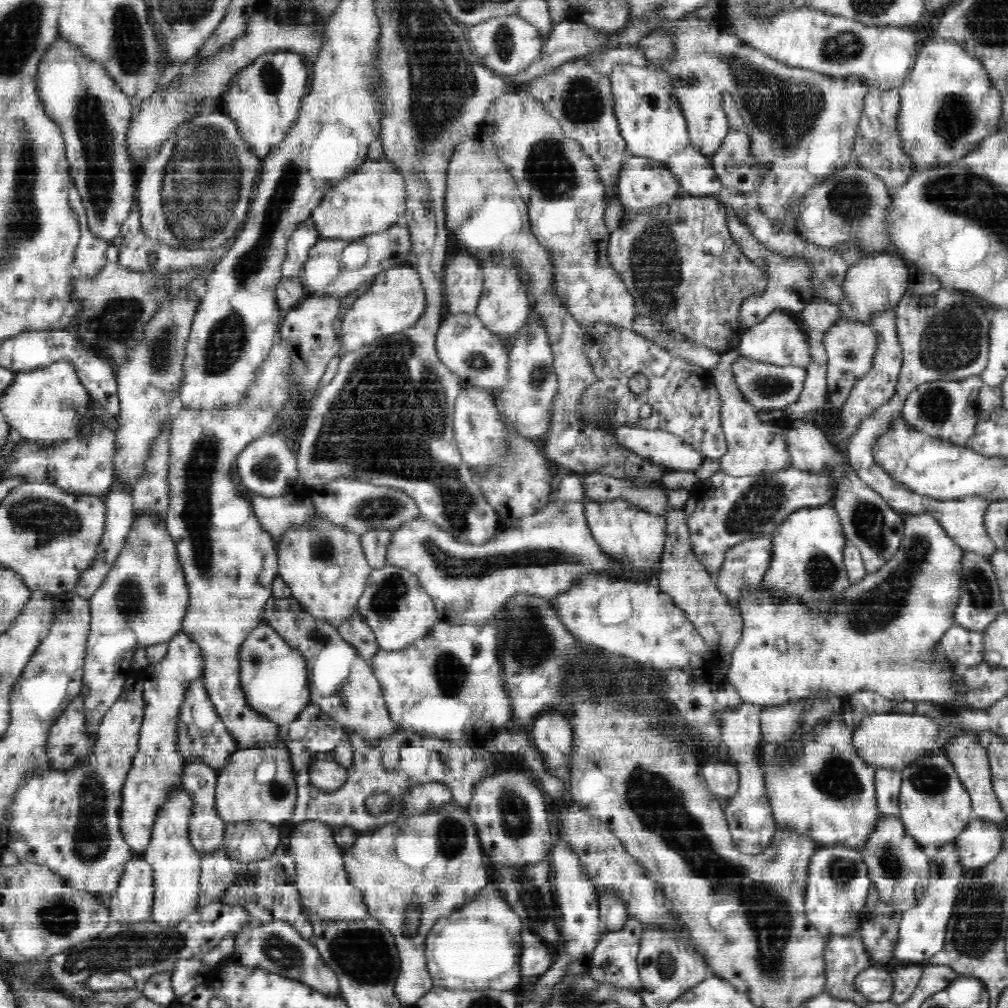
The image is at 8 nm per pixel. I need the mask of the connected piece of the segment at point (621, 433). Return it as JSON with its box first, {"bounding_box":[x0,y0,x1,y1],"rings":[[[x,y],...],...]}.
{"bounding_box":[615,425,705,473],"rings":[[[623,425],[615,429],[615,440],[638,456],[672,471],[696,473],[705,459],[700,452],[667,431]]]}

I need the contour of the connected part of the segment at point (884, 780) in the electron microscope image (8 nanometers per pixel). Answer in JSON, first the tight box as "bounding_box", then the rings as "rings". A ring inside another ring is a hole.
{"bounding_box":[875,768,902,816],"rings":[[[878,768],[875,774],[878,811],[881,815],[897,816],[900,812],[902,774],[890,768]]]}

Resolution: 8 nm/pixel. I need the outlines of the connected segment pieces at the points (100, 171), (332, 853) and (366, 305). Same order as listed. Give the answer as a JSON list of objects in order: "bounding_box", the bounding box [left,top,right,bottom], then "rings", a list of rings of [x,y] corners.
[{"bounding_box":[37,38,138,243],"rings":[[[60,38],[51,44],[41,58],[37,68],[37,87],[46,116],[61,128],[65,140],[65,155],[70,163],[71,179],[81,196],[90,232],[96,238],[103,238],[109,243],[119,236],[120,228],[130,216],[136,202],[134,174],[138,172],[134,169],[128,149],[129,124],[135,114],[134,108],[128,97],[120,92],[114,79],[108,76],[104,66],[96,60],[90,60],[76,44]]]},{"bounding_box":[289,820,369,922],"rings":[[[318,820],[294,824],[289,848],[296,859],[296,886],[302,906],[323,920],[342,922],[367,920],[369,911],[359,888],[349,883],[344,868],[342,849],[336,845],[334,828]]]},{"bounding_box":[340,264,426,355],"rings":[[[410,264],[396,265],[375,276],[369,290],[343,316],[340,355],[355,352],[381,337],[402,333],[414,326],[426,310],[426,290],[419,272]]]}]

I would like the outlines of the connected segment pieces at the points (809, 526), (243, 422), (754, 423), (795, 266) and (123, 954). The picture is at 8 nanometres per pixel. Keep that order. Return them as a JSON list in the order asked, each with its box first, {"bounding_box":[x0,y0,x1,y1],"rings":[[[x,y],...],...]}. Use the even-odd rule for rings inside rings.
[{"bounding_box":[761,504,851,609],"rings":[[[832,504],[801,508],[784,519],[771,534],[772,558],[761,586],[773,596],[799,596],[806,608],[828,609],[842,598],[851,584],[844,564],[847,538]]]},{"bounding_box":[164,341,293,749],"rings":[[[280,341],[278,344],[273,344],[272,352],[267,354],[261,372],[256,376],[256,382],[248,388],[248,396],[246,396],[244,400],[240,400],[236,406],[220,406],[218,410],[212,410],[212,412],[208,412],[207,410],[190,410],[189,408],[176,406],[173,411],[174,420],[171,421],[170,470],[168,470],[167,473],[167,494],[170,495],[170,504],[164,519],[170,536],[176,541],[177,553],[189,587],[189,606],[186,609],[184,626],[181,628],[181,632],[190,636],[192,640],[197,641],[198,646],[201,648],[202,656],[204,656],[204,672],[201,674],[200,679],[202,684],[205,684],[206,692],[209,693],[209,699],[213,701],[218,716],[224,720],[226,728],[232,733],[233,739],[237,741],[238,749],[254,748],[255,745],[268,745],[276,736],[278,736],[278,732],[282,732],[283,730],[283,727],[276,725],[270,721],[270,719],[258,714],[246,702],[244,691],[240,686],[238,660],[238,650],[240,649],[240,646],[242,646],[242,642],[246,640],[248,634],[250,634],[254,628],[262,623],[262,612],[264,612],[266,602],[270,596],[273,596],[273,582],[279,577],[279,560],[278,549],[273,541],[273,536],[270,536],[270,533],[266,532],[265,529],[261,527],[250,502],[238,496],[238,490],[236,490],[234,482],[230,480],[230,474],[232,474],[232,468],[235,467],[237,456],[245,450],[244,446],[248,446],[250,443],[253,443],[256,438],[261,438],[266,434],[268,432],[268,426],[272,424],[272,420],[276,418],[276,414],[282,410],[282,404],[288,402],[288,388],[290,388],[288,378],[290,378],[290,370],[293,370],[292,341]]]},{"bounding_box":[712,350,791,476],"rings":[[[737,350],[724,353],[718,367],[712,370],[716,388],[719,392],[722,429],[728,450],[719,458],[720,471],[730,476],[754,476],[755,473],[778,472],[790,468],[791,458],[784,440],[785,423],[764,423],[757,417],[758,412],[744,400],[744,392],[734,384],[734,365],[740,354]]]},{"bounding_box":[728,218,813,329],"rings":[[[728,218],[728,228],[730,229],[733,239],[737,244],[741,245],[741,250],[745,253],[745,257],[757,267],[763,268],[767,275],[767,290],[762,296],[750,297],[744,300],[740,310],[741,326],[748,329],[765,320],[772,312],[783,310],[798,316],[804,308],[813,301],[813,292],[810,289],[808,278],[812,268],[806,259],[790,258],[786,255],[780,255],[776,251],[770,251],[764,244],[759,243],[750,229],[746,228],[746,224],[742,219]]]},{"bounding_box":[49,902,255,996],"rings":[[[211,902],[202,909],[197,906],[183,922],[166,929],[153,921],[136,924],[111,921],[106,930],[100,932],[96,938],[74,944],[63,953],[54,954],[49,960],[49,972],[52,972],[53,979],[61,988],[65,989],[66,996],[90,996],[92,990],[84,982],[88,976],[98,971],[106,974],[116,971],[127,972],[136,981],[136,988],[143,989],[144,983],[155,979],[159,972],[172,972],[172,963],[202,956],[218,948],[222,939],[229,934],[236,937],[252,926],[255,926],[255,921],[244,908],[222,902]]]}]

